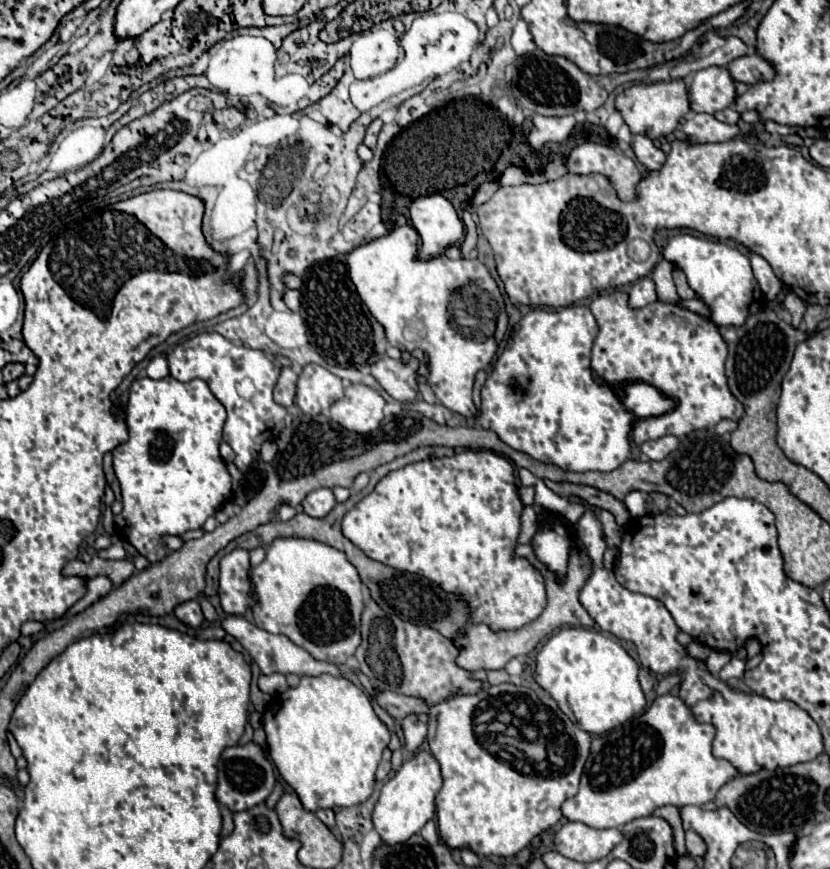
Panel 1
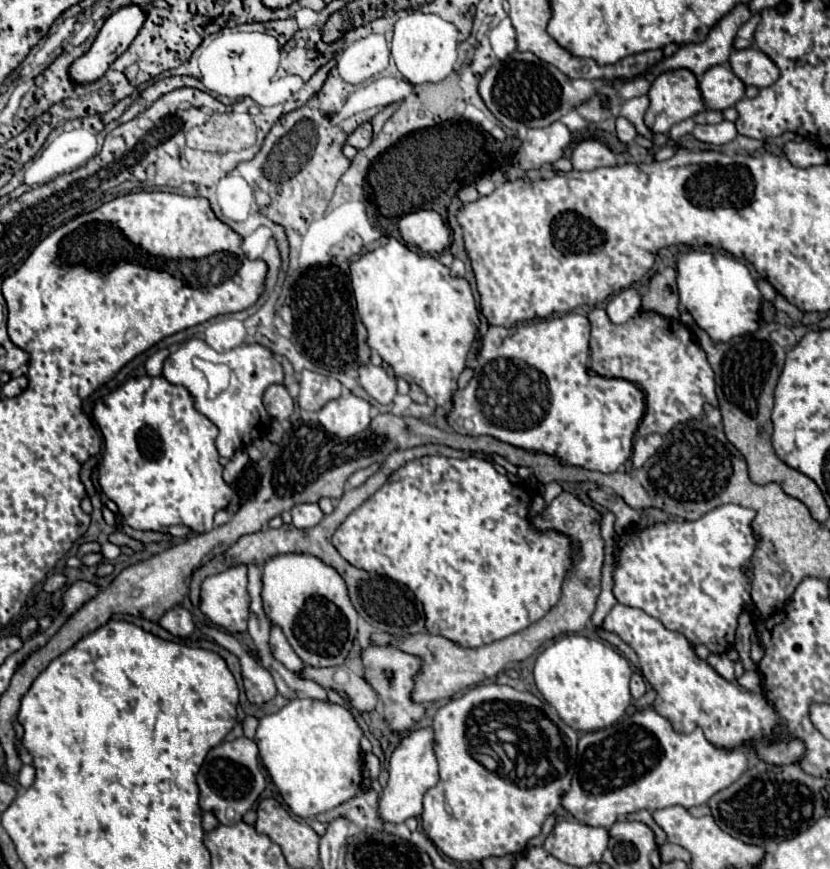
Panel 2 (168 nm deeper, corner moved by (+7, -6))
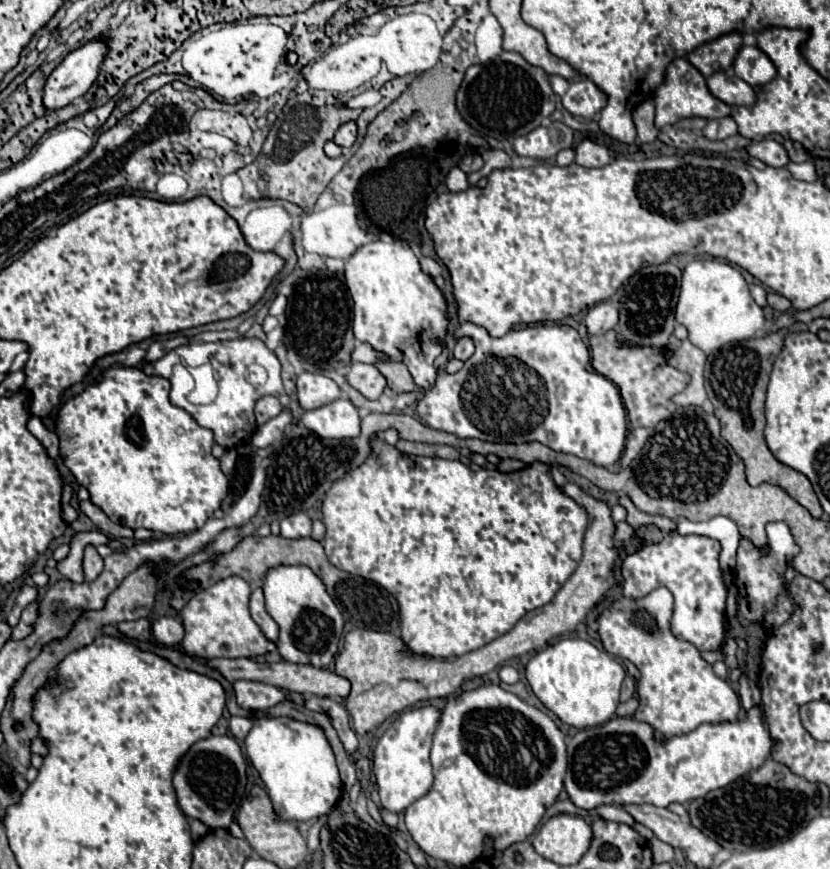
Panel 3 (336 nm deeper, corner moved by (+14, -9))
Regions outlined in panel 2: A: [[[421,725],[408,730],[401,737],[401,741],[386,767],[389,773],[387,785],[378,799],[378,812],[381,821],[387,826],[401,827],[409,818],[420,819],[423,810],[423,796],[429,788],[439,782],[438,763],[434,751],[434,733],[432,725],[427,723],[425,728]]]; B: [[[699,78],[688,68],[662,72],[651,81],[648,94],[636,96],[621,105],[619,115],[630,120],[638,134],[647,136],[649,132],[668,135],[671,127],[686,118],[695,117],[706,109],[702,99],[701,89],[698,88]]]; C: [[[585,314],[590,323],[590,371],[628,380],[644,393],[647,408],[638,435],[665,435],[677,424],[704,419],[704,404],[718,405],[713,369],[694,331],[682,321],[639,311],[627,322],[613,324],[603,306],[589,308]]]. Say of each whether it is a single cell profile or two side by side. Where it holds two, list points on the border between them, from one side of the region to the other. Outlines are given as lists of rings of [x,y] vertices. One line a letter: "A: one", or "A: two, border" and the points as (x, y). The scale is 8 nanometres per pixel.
A: one
B: two, border (648, 94), (649, 105), (643, 120), (649, 131)
C: one

